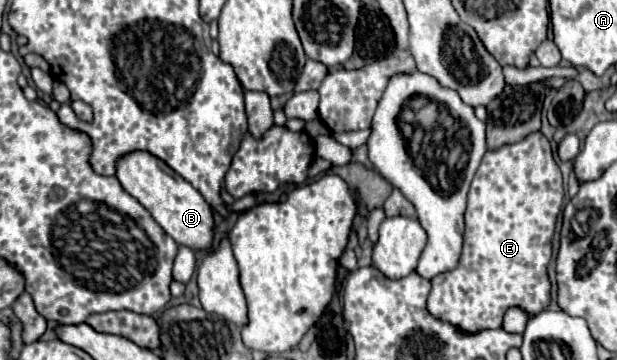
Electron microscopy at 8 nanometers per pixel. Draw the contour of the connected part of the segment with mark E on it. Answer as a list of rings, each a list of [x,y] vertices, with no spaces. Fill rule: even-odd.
[[[534,132],[522,142],[506,144],[500,150],[486,150],[468,192],[464,244],[458,266],[452,272],[442,272],[430,280],[432,290],[426,302],[428,312],[446,324],[476,334],[490,328],[502,328],[502,318],[508,308],[516,306],[524,310],[528,318],[546,310],[550,304],[548,264],[552,258],[552,236],[562,200],[562,174],[554,160],[550,142],[542,132]]]

